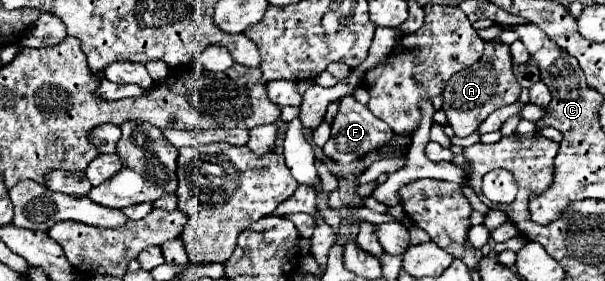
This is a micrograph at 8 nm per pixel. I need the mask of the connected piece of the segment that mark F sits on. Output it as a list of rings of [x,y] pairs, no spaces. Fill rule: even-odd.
[[[346,95],[338,101],[338,113],[332,123],[332,135],[322,149],[330,159],[338,163],[352,163],[368,155],[370,151],[378,151],[378,147],[386,147],[388,141],[390,141],[390,129],[382,125],[382,121],[376,119],[366,105],[358,103],[352,95]]]

